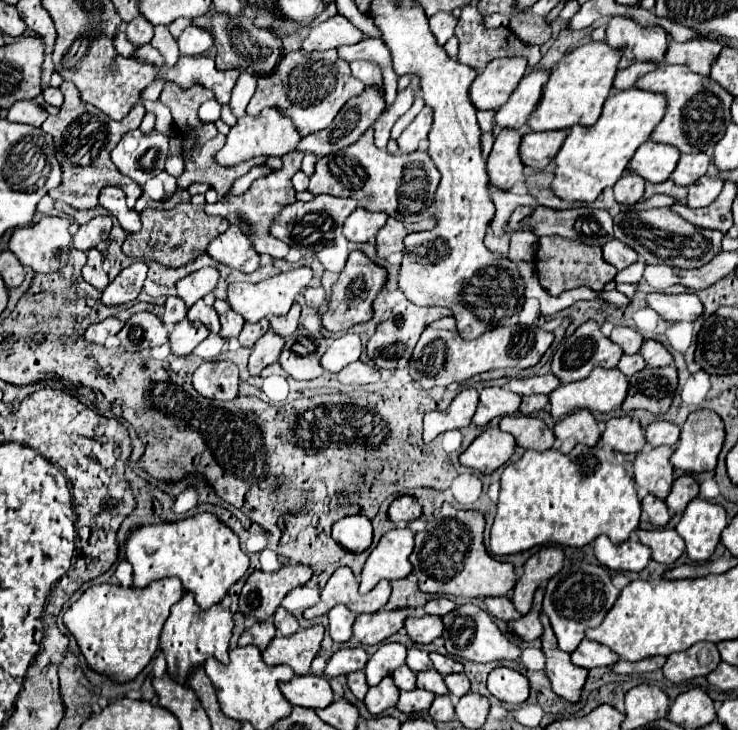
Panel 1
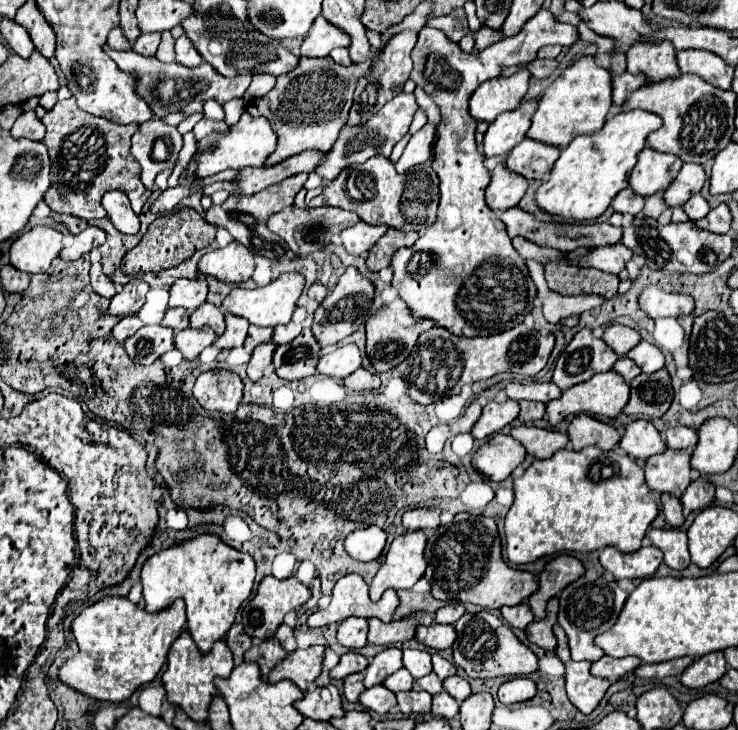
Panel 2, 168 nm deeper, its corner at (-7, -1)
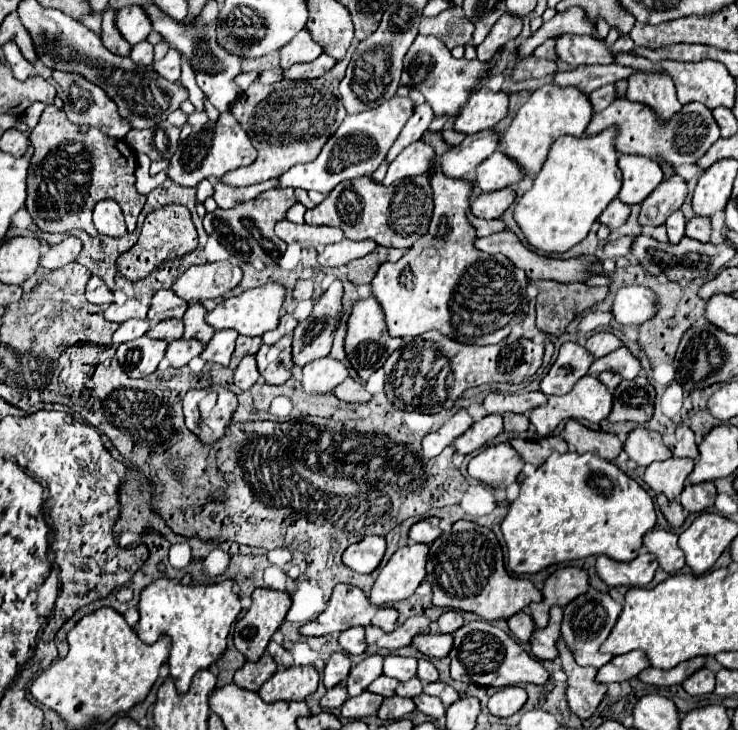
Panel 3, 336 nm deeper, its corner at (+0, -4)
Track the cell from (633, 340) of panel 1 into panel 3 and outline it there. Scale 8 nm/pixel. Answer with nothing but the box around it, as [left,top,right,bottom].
[585,331,623,359]

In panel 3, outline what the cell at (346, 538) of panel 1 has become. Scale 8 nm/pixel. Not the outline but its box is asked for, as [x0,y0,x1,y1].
[343,537,385,573]

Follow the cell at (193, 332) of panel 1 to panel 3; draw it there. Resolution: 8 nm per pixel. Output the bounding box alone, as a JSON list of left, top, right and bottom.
[165,339,203,367]

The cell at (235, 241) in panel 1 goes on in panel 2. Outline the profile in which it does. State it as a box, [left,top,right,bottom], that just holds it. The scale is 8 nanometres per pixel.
[198,240,254,282]

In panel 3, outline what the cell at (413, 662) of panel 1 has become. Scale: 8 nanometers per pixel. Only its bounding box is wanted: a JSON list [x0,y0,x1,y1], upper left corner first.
[383,655,417,681]

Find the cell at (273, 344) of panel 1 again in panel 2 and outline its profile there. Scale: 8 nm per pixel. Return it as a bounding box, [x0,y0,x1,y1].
[248,342,276,380]

